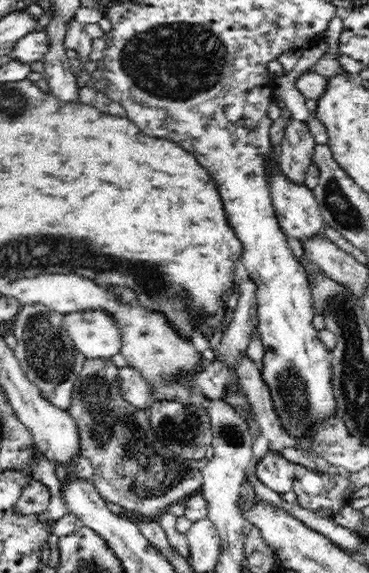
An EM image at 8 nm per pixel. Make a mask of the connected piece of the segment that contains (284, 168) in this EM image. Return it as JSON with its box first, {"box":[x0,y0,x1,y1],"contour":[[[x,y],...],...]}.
{"box":[277,118,315,185],"contour":[[[290,118],[287,128],[277,146],[279,152],[278,169],[289,177],[295,185],[306,185],[306,173],[312,164],[315,139],[312,137],[309,123]]]}

